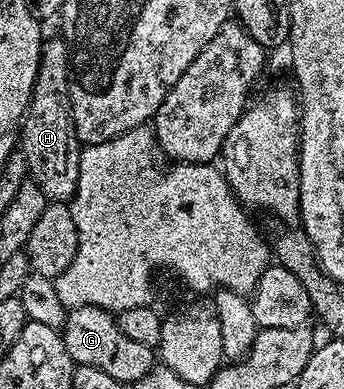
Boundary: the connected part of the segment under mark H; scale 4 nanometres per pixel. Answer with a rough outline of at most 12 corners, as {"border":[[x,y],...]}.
{"border":[[42,44],[21,118],[28,180],[72,201],[82,146],[69,110],[69,44]]}

